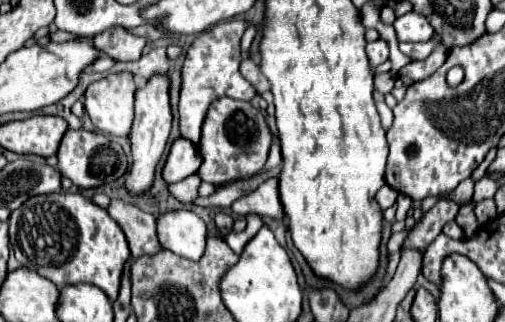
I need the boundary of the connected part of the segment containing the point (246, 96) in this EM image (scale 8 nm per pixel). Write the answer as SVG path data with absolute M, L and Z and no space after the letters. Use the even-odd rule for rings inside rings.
M227 20L213 26L207 32L201 32L191 48L187 50L183 68L181 68L181 100L178 104L179 128L181 136L189 138L191 142L199 142L201 126L207 116L207 110L213 100L217 98L233 98L251 102L255 98L255 88L241 76L241 36L247 30L245 20Z

